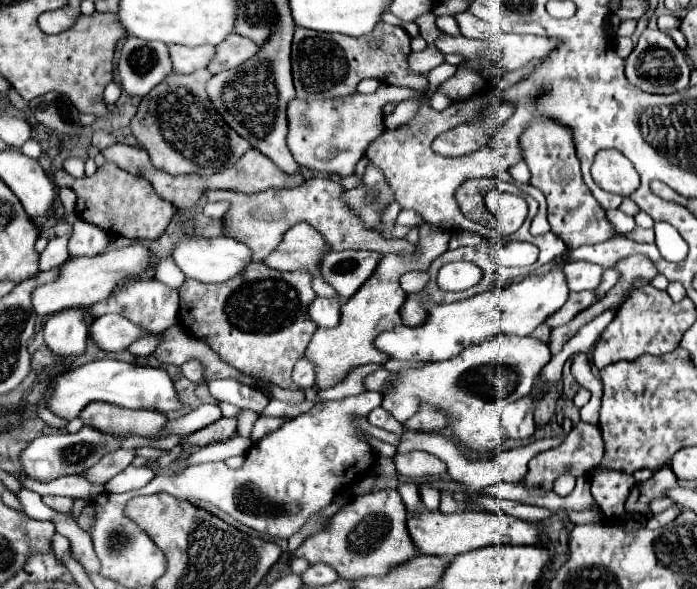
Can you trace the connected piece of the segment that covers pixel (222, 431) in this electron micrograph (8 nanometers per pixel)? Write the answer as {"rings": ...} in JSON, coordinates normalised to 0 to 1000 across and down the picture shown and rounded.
{"rings":[[[314,711],[308,718],[303,718],[300,725],[280,732],[268,742],[260,745],[260,752],[268,756],[280,756],[280,759],[294,759],[300,752],[311,752],[311,749],[323,749],[329,742],[334,742],[340,735],[340,711]]]}

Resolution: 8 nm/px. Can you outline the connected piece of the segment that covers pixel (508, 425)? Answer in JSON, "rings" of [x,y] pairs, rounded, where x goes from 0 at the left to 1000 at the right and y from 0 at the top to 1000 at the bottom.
{"rings":[[[750,674],[739,684],[730,684],[722,694],[722,722],[727,728],[727,739],[733,745],[745,745],[753,749],[768,735],[768,718],[765,718],[765,677]]]}

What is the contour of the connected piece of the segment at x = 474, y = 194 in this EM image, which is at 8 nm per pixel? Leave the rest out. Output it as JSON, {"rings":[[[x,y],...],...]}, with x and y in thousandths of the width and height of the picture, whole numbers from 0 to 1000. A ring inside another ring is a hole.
{"rings":[[[679,304],[679,307],[667,307],[656,324],[656,345],[661,358],[679,375],[696,385],[707,385],[707,389],[710,389],[710,368],[696,348],[696,331],[710,317],[713,321],[742,321],[739,314],[722,311],[716,304]]]}

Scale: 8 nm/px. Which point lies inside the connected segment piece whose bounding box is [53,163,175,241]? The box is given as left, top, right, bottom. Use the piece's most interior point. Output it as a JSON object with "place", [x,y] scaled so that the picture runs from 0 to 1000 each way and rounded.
{"place":[161,338]}

